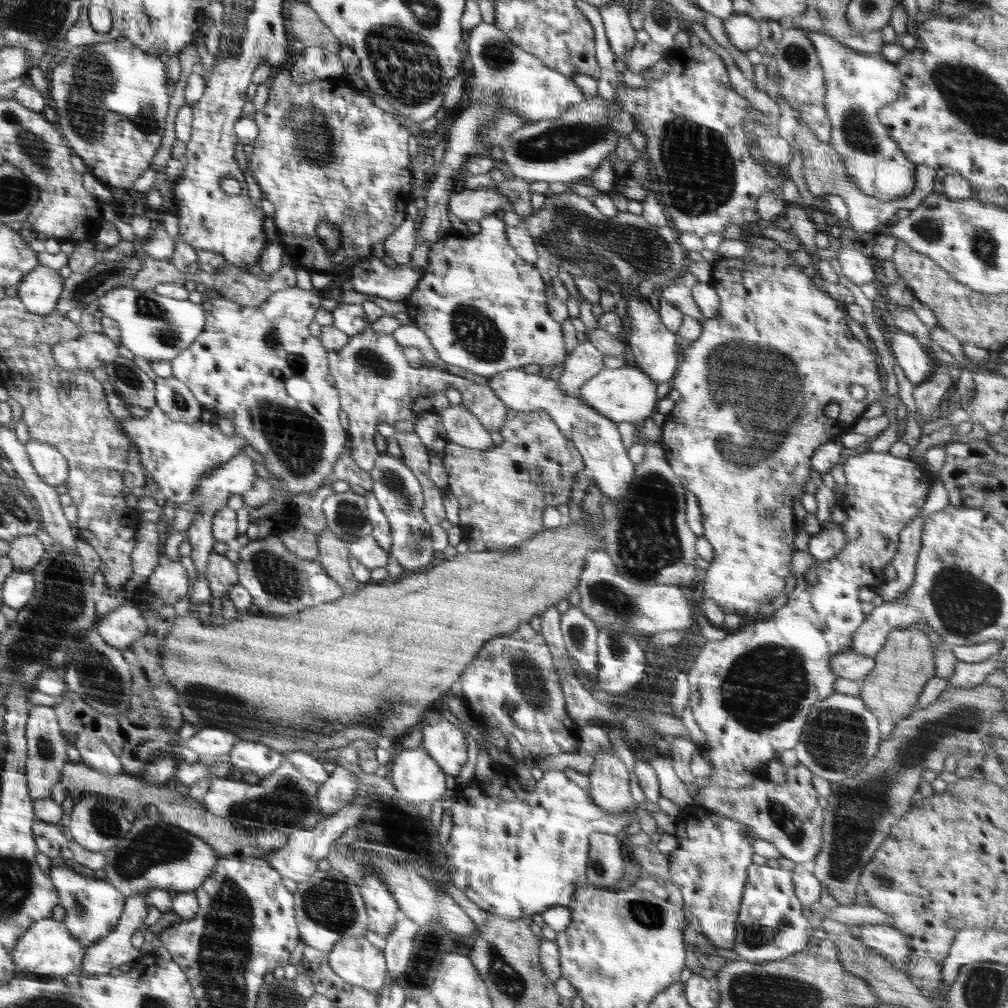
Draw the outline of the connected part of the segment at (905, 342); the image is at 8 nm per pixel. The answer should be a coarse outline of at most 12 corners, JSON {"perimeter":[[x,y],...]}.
{"perimeter":[[894,329],[898,366],[912,386],[934,372],[932,357],[914,335]]}

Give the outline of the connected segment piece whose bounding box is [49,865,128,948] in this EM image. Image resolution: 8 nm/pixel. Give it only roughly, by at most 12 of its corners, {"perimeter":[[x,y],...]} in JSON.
{"perimeter":[[52,866],[64,923],[85,948],[118,928],[127,895]]}

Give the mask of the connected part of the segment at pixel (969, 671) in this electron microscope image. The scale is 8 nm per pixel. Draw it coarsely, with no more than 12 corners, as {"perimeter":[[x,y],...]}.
{"perimeter":[[998,655],[980,663],[959,661],[947,685],[969,690],[985,684],[1002,664]]}

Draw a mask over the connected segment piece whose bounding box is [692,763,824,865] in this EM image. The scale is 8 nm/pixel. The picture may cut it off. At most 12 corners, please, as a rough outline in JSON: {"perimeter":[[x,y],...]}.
{"perimeter":[[798,763],[783,784],[711,784],[696,805],[746,824],[780,855],[811,865],[823,808]]}

